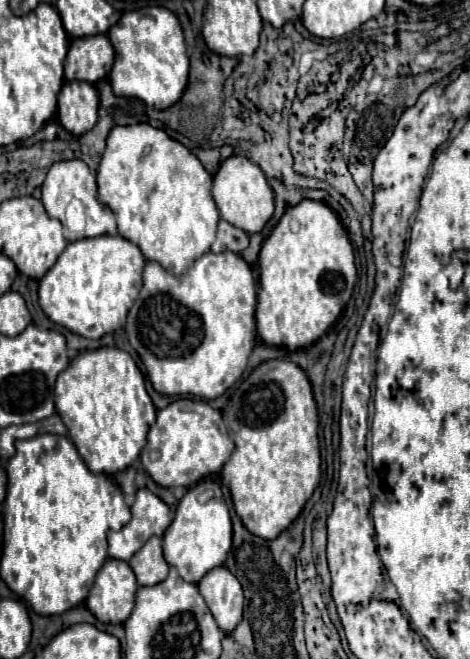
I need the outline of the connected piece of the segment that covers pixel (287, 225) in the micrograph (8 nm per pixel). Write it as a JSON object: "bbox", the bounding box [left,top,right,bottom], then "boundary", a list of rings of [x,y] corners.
{"bbox":[258,200,356,350],"boundary":[[[302,200],[290,206],[258,258],[258,336],[266,346],[300,350],[312,346],[336,322],[356,282],[354,250],[347,231],[326,204]]]}

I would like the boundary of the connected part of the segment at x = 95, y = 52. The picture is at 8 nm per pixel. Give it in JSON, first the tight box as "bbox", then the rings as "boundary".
{"bbox":[64,34,114,84],"boundary":[[[96,34],[88,38],[76,38],[70,44],[68,58],[64,60],[64,78],[96,84],[104,80],[112,68],[114,50],[108,36]]]}

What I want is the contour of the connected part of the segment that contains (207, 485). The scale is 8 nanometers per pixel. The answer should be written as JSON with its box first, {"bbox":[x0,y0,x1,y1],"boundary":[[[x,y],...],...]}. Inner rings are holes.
{"bbox":[162,480,232,584],"boundary":[[[202,480],[184,494],[162,542],[166,562],[178,568],[184,582],[190,584],[198,584],[206,572],[226,562],[226,556],[232,549],[232,521],[220,486],[216,482]]]}

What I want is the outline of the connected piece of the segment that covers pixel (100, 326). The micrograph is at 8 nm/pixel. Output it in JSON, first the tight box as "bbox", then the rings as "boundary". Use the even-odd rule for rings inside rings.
{"bbox":[38,236,146,340],"boundary":[[[96,236],[70,242],[52,270],[40,280],[38,302],[44,314],[58,326],[90,340],[124,326],[126,314],[142,288],[146,258],[140,248],[120,236]]]}

